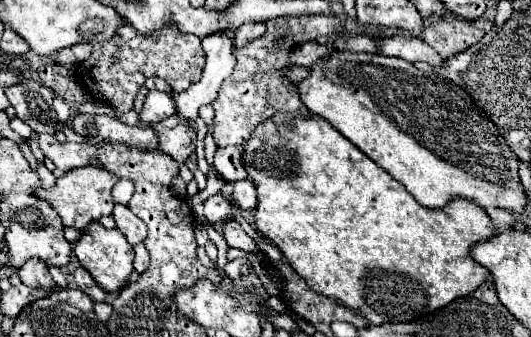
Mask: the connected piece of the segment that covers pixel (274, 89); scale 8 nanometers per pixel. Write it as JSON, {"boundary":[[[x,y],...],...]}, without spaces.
{"boundary":[[[280,16],[276,20],[268,20],[266,22],[266,34],[264,36],[260,36],[258,40],[252,40],[244,48],[236,48],[234,50],[234,56],[238,60],[236,70],[232,72],[230,78],[224,80],[224,84],[222,84],[216,100],[212,102],[212,106],[216,110],[216,116],[214,116],[214,132],[212,132],[214,142],[218,146],[242,146],[250,138],[254,126],[260,124],[260,122],[264,122],[266,118],[270,118],[278,110],[286,110],[286,112],[292,112],[296,116],[310,116],[310,110],[302,104],[302,100],[298,96],[296,84],[290,82],[288,78],[282,78],[278,74],[278,70],[290,64],[290,58],[288,58],[290,48],[300,46],[300,44],[310,42],[310,40],[316,40],[318,36],[330,36],[330,34],[336,34],[336,32],[344,32],[344,26],[334,16],[288,16],[288,18]]]}

